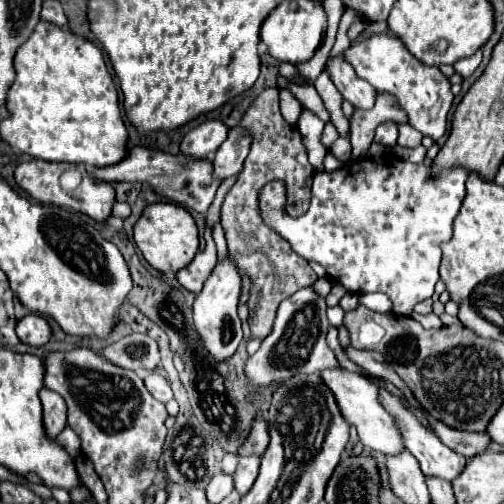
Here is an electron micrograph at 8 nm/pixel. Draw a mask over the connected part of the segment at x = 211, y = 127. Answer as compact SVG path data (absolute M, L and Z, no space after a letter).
M209 119L189 131L181 143L181 153L193 157L213 157L219 145L227 139L229 127L221 119Z

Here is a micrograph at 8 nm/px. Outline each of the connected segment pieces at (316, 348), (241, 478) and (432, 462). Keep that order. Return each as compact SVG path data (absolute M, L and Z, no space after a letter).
M303 287L291 297L283 299L273 331L267 339L263 339L259 351L247 361L247 377L253 385L269 385L271 381L285 381L295 373L315 373L321 369L341 369L333 349L327 345L327 331L331 323L327 319L327 303L325 297L319 297L311 287Z
M253 453L253 455L247 455L247 457L239 457L239 465L237 465L237 471L235 471L235 489L245 495L255 477L259 473L259 455Z
M373 381L373 383L379 387L379 393L381 393L379 397L381 397L385 409L389 409L389 411L395 415L395 421L399 421L399 429L401 429L401 433L403 433L403 437L405 437L405 447L407 447L407 451L411 451L413 457L419 461L423 475L425 475L425 477L445 479L445 481L453 483L453 481L461 475L461 469L467 465L467 459L465 459L463 455L451 451L447 445L443 445L437 435L433 435L431 431L427 431L427 429L399 403L399 399L395 399L393 395L389 395L377 381Z

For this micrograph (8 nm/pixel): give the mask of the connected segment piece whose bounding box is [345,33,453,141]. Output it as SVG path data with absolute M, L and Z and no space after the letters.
M387 33L371 35L369 39L361 41L359 45L351 45L345 51L345 61L353 65L355 73L361 79L369 81L379 93L393 95L397 99L397 105L405 111L407 123L419 133L429 135L433 141L437 141L447 131L447 115L453 103L451 83L439 67L427 67L413 59L415 57L407 53L401 41Z

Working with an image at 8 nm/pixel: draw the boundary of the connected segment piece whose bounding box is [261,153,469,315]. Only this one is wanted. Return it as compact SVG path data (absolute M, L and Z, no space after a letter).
M383 155L379 161L371 157L349 161L333 173L317 173L313 179L311 211L293 219L285 213L285 185L273 181L261 191L261 211L267 225L271 225L283 239L291 243L295 253L313 259L327 269L327 275L339 281L351 293L385 293L397 315L411 315L413 305L433 295L439 281L441 243L451 241L453 221L465 199L465 181L469 173L463 167L443 169L439 177L431 175L429 165L415 165L395 157Z

